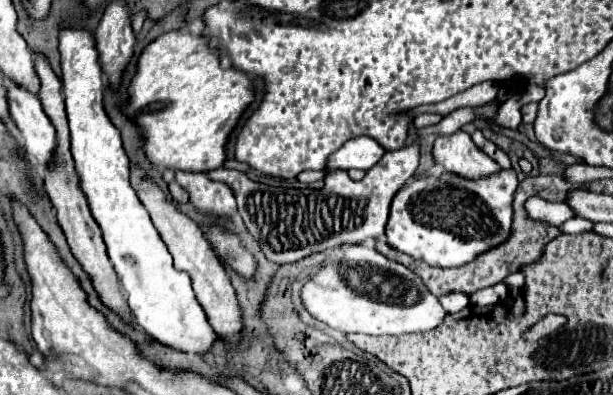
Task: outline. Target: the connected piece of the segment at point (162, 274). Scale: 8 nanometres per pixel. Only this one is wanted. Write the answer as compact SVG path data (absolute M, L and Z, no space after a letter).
M61 29L59 33L63 93L71 129L71 153L79 173L79 185L89 199L91 213L103 231L107 255L127 293L127 303L139 327L161 345L181 353L207 355L217 341L213 327L199 305L191 279L173 267L171 253L151 225L149 213L141 205L129 183L129 159L121 145L121 133L111 123L103 107L103 77L97 61L95 39L83 29Z

